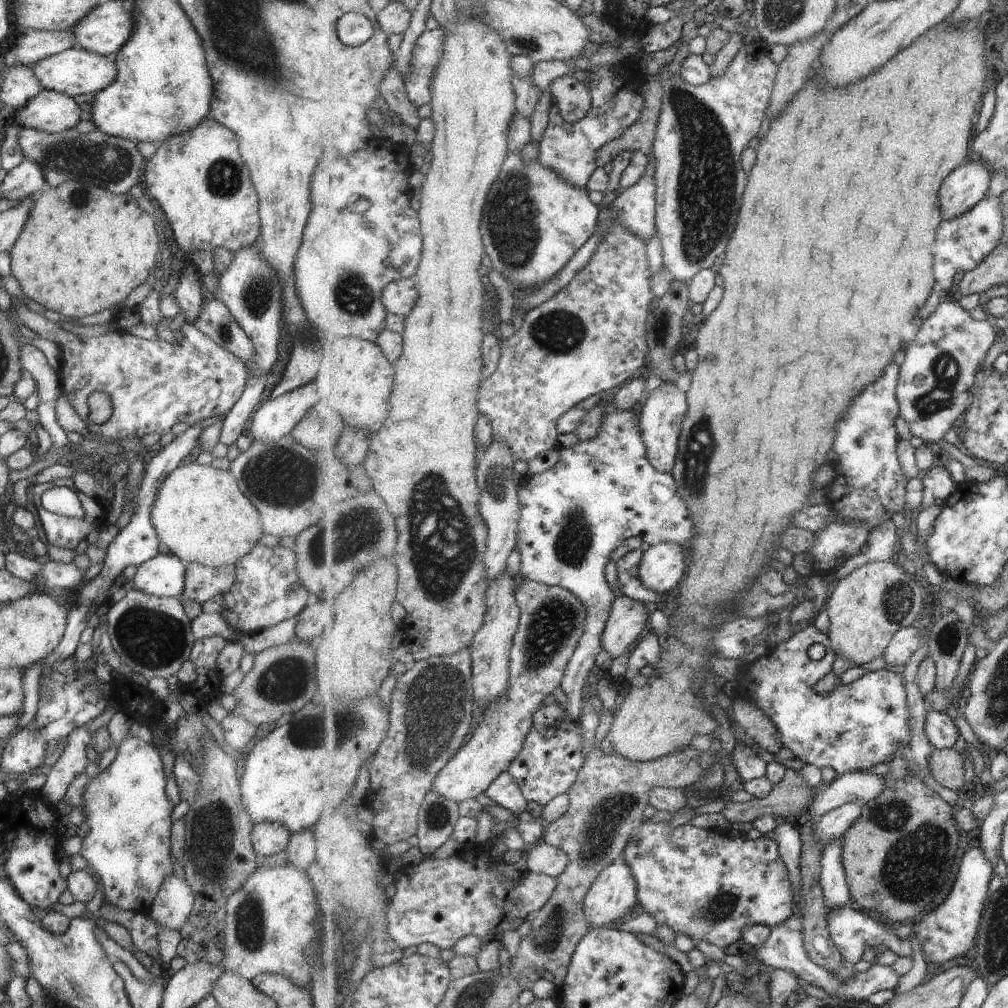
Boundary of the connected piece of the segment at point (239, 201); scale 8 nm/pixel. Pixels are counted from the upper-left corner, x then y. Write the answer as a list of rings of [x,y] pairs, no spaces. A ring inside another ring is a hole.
[[[203,117],[193,128],[188,128],[182,133],[168,136],[165,140],[162,140],[156,145],[156,151],[151,156],[150,160],[146,160],[145,169],[143,171],[143,179],[145,180],[145,186],[147,186],[147,192],[149,192],[150,198],[154,198],[163,214],[166,216],[166,220],[172,230],[173,238],[178,244],[180,253],[189,255],[190,252],[195,250],[205,250],[212,252],[215,247],[223,247],[232,253],[239,247],[250,245],[258,237],[260,229],[259,215],[257,214],[257,196],[255,196],[255,190],[249,182],[249,172],[247,172],[247,166],[241,162],[239,158],[239,152],[237,152],[237,136],[233,134],[232,130],[219,124],[216,120],[210,120]]]

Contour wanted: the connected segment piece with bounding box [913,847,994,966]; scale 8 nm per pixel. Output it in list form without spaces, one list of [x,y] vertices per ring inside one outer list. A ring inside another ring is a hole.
[[[970,848],[961,857],[957,882],[950,894],[937,910],[927,913],[917,926],[914,926],[914,936],[922,945],[924,958],[929,965],[945,965],[949,960],[955,960],[957,956],[965,956],[973,946],[983,921],[983,912],[989,894],[989,882],[993,878],[993,864],[987,860],[983,848]]]

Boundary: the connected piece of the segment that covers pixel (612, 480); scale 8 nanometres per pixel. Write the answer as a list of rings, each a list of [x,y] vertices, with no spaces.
[[[611,394],[604,398],[601,406],[605,410],[601,434],[595,440],[578,441],[568,448],[560,447],[559,464],[547,472],[524,479],[519,490],[521,520],[516,545],[521,562],[519,575],[523,579],[570,590],[587,608],[587,630],[579,640],[561,684],[569,700],[567,710],[576,721],[583,712],[583,688],[591,670],[595,668],[597,654],[601,652],[603,632],[616,598],[606,579],[606,568],[611,560],[609,554],[627,538],[636,535],[650,546],[665,542],[687,546],[697,536],[693,518],[689,518],[691,512],[681,500],[676,478],[671,473],[659,472],[647,458],[647,447],[641,432],[642,410],[619,410],[612,403]]]

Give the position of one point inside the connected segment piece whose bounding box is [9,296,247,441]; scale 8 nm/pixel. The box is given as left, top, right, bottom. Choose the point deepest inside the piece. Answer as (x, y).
(153, 385)

